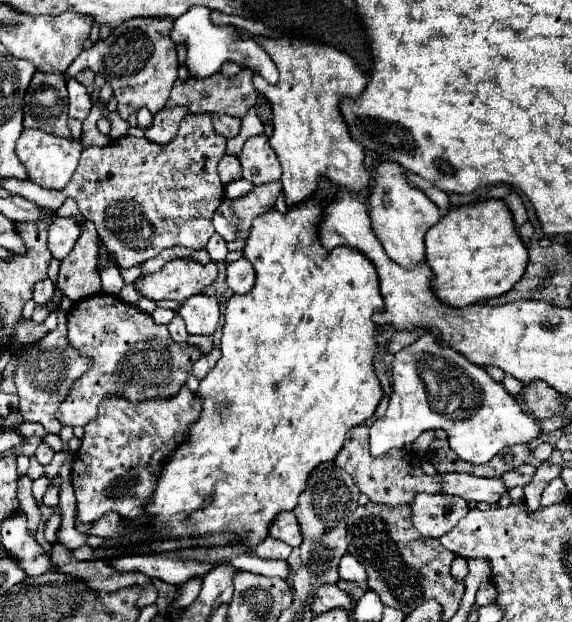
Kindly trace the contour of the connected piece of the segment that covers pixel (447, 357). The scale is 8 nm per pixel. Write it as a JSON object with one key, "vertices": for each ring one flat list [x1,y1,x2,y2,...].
{"vertices":[[438,331,398,351,392,359,392,393,386,413,370,427,370,453,374,457,390,449,408,447,424,431,444,429,450,449,468,463,488,463,502,449,516,443,532,443,542,435,540,423,496,383,482,367,474,367,450,347,436,343]]}

